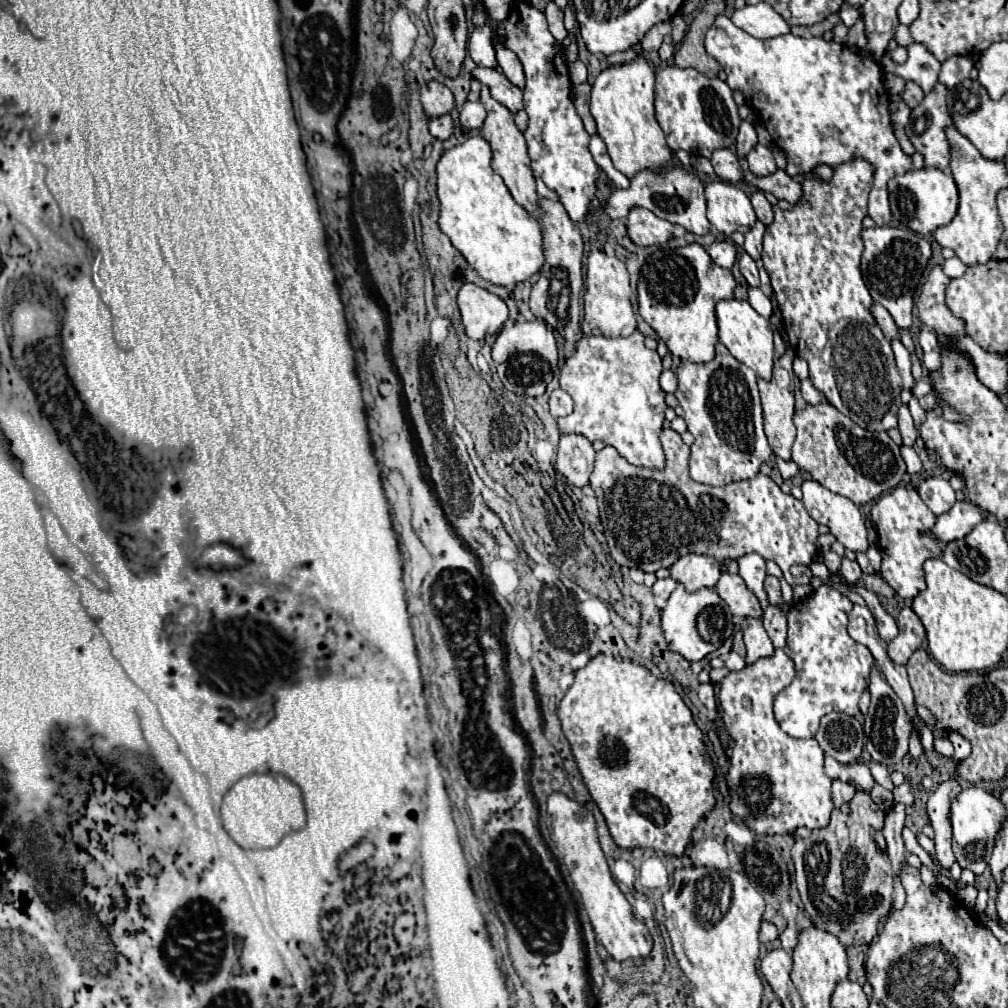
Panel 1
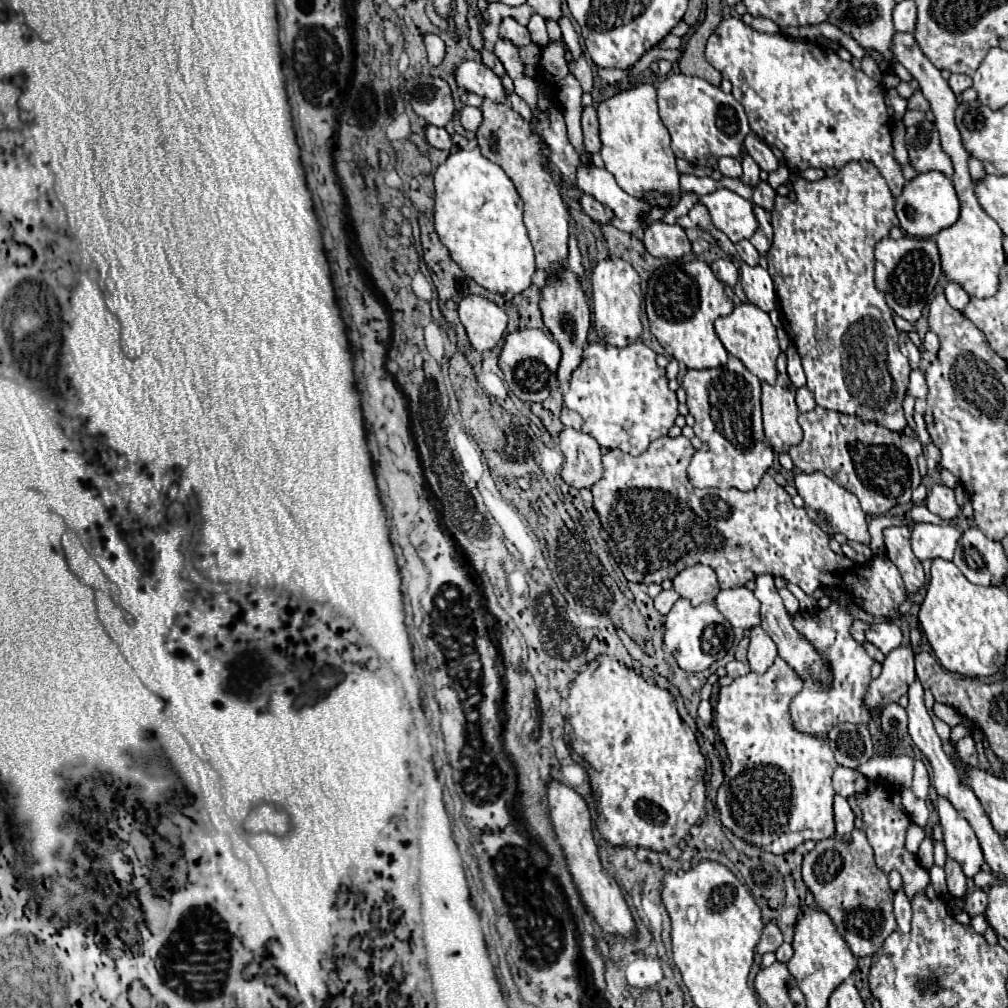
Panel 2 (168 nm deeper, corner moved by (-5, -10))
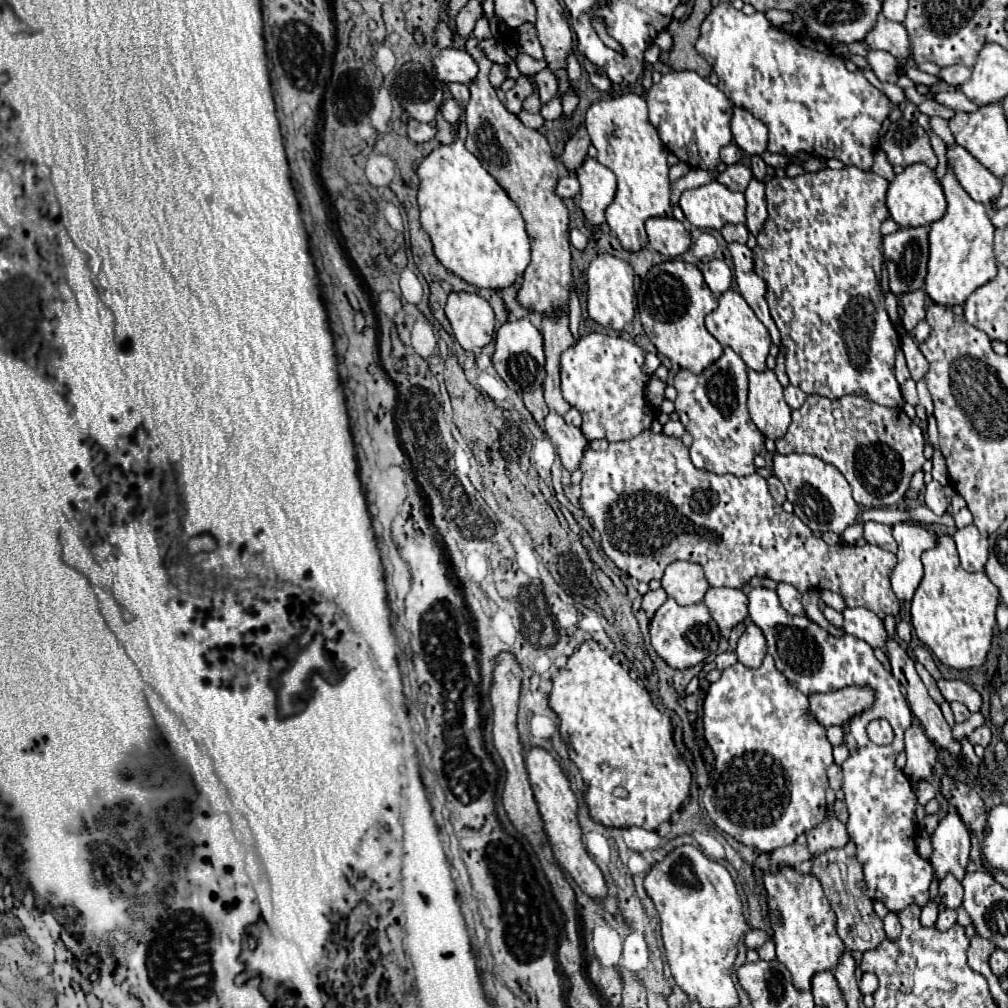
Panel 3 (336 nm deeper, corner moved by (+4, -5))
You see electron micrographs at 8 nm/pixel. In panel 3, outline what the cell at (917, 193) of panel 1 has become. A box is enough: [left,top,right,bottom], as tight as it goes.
[887,163,947,227]

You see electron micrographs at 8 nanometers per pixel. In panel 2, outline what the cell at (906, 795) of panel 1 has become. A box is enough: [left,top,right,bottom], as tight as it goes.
[912,758,930,798]

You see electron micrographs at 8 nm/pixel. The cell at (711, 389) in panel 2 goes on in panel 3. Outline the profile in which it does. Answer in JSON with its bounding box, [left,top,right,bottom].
[675,347,765,477]

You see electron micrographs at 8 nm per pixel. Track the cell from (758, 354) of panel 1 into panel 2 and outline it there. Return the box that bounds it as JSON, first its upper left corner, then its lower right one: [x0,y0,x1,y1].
[714,302,780,384]

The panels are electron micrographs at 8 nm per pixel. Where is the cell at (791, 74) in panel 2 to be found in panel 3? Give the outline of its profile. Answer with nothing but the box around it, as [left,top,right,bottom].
[695,3,895,171]

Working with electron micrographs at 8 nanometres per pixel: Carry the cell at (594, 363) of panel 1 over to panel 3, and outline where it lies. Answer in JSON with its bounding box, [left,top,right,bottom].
[561,333,657,441]

